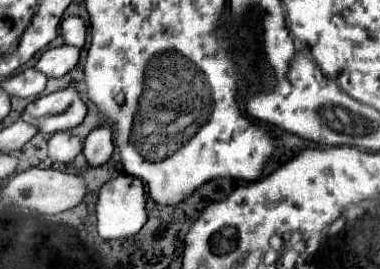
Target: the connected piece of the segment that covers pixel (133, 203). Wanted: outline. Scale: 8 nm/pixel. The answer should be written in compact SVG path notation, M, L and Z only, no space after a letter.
M120 174L112 180L108 180L100 188L100 198L96 204L96 216L98 216L98 234L104 240L112 238L128 238L140 232L140 228L146 224L146 192L140 178L134 178L130 174Z

